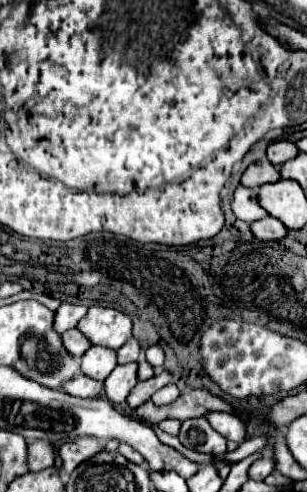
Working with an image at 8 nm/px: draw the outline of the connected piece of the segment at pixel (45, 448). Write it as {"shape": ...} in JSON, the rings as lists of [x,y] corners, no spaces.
{"shape":[[[34,441],[30,443],[28,451],[30,451],[30,459],[28,459],[30,471],[42,471],[54,465],[54,451],[48,441]]]}

